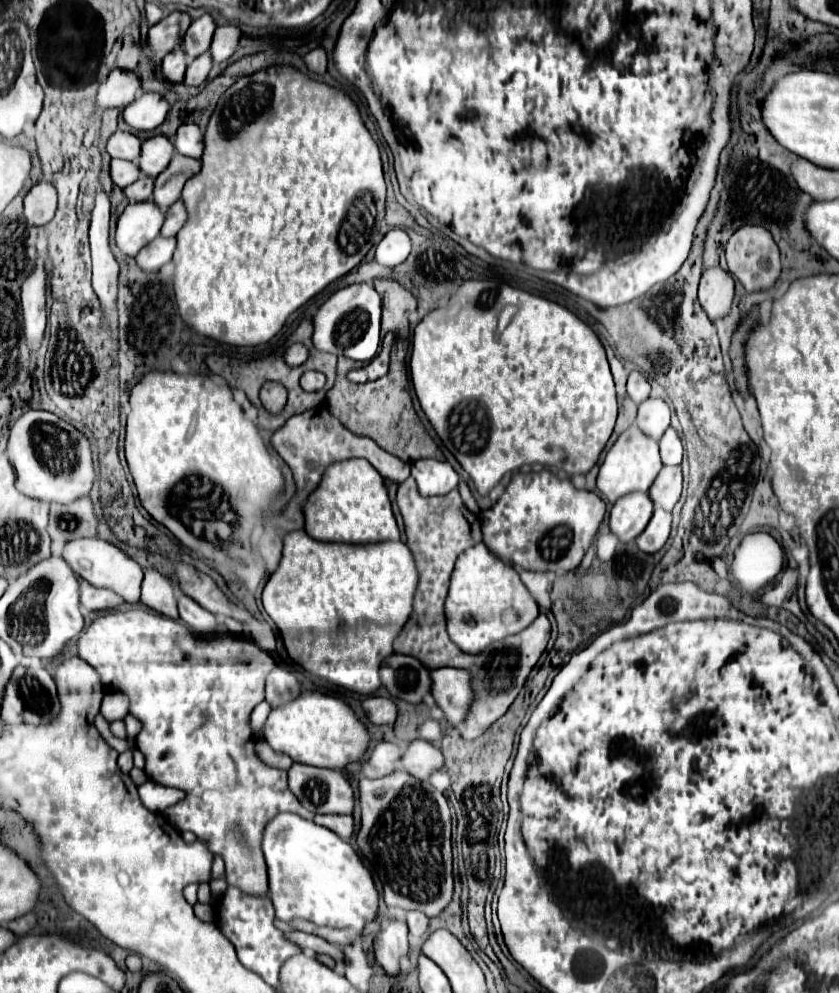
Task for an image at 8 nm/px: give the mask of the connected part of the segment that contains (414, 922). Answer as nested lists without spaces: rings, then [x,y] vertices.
[[[409,910],[407,912],[407,924],[409,924],[411,936],[423,936],[427,932],[429,918],[423,912],[419,912],[419,910]]]

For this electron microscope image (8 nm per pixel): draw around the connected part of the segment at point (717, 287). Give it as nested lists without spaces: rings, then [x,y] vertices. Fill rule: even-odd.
[[[709,268],[701,276],[699,284],[699,302],[711,322],[725,318],[731,312],[735,288],[733,278],[721,268]]]

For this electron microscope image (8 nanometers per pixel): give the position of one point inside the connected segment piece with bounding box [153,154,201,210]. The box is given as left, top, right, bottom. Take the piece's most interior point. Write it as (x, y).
(168, 186)

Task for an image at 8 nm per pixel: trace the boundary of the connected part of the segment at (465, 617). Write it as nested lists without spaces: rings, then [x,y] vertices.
[[[483,542],[467,548],[455,562],[445,600],[449,638],[467,654],[481,654],[493,642],[517,634],[537,616],[537,602],[513,566],[503,564]]]

